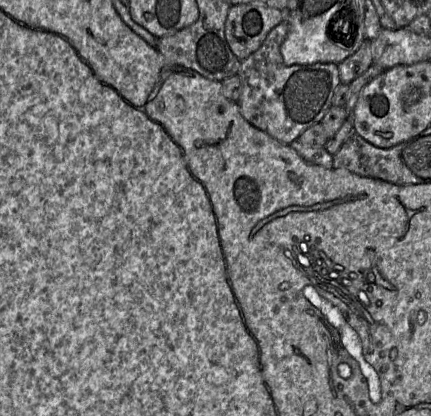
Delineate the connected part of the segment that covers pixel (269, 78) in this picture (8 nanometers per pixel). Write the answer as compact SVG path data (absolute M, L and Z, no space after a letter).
M284 19L269 32L257 51L241 61L238 75L242 91L237 101L241 114L249 123L287 145L298 139L307 128L322 121L341 83L336 63L291 66L284 63L280 47L288 29L288 21Z

